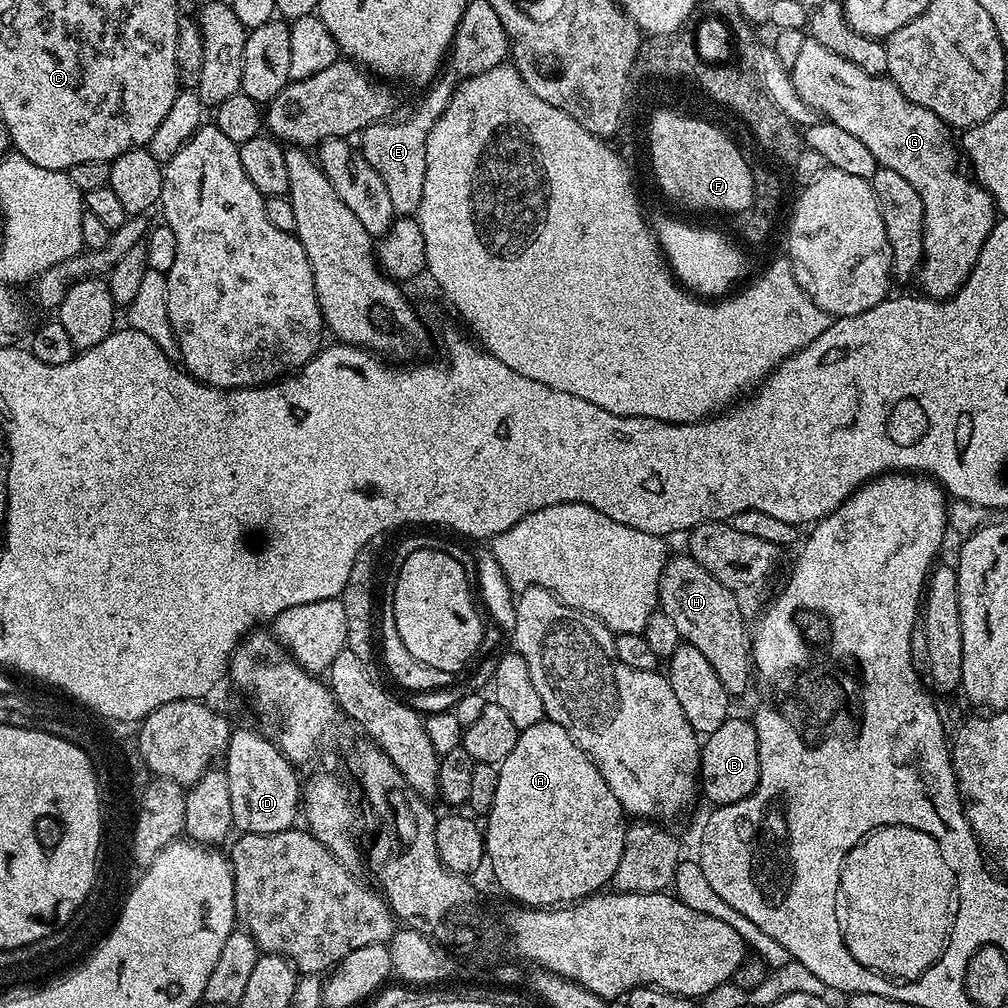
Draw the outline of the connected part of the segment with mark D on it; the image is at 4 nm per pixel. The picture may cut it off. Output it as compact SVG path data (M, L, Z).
M233 727L232 737L228 739L228 749L224 751L222 757L226 782L230 782L230 810L234 813L232 822L241 833L281 832L293 827L302 812L302 780L296 777L297 769L284 757L284 753L269 737L268 740L262 733L255 732L252 728Z

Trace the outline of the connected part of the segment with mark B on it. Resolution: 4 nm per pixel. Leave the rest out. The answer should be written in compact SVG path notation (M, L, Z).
M736 714L729 715L718 730L707 733L700 745L700 771L698 788L709 800L709 805L737 804L742 802L758 786L758 734L756 725L751 719L743 720Z

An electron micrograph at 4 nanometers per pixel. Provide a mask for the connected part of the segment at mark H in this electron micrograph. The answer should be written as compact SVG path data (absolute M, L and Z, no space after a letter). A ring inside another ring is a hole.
M687 554L669 555L658 582L659 611L665 612L674 626L678 626L681 641L705 656L706 662L722 682L729 697L736 698L754 680L754 665L750 655L750 628L744 625L744 612L733 589L722 586L714 574L710 574Z

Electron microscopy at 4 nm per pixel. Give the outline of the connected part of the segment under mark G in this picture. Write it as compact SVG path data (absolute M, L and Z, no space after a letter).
M806 38L802 42L802 51L798 53L790 71L794 90L798 90L798 98L802 98L806 106L813 108L823 119L834 122L834 126L842 126L842 130L854 134L854 138L860 139L870 149L870 154L874 154L879 167L902 174L902 178L906 178L906 182L910 182L910 186L918 190L918 198L922 198L924 211L924 256L918 269L921 288L919 291L933 300L946 300L953 296L966 282L970 270L974 270L974 262L978 262L978 254L982 254L982 246L998 219L996 204L992 201L991 194L965 169L965 173L960 169L962 156L958 151L953 129L949 128L946 122L942 122L938 114L910 102L906 94L902 94L902 90L898 90L896 83L889 80L887 75L866 74L862 66L854 66L854 62L834 54L834 50L826 50L826 46L822 46L822 42L817 40Z

